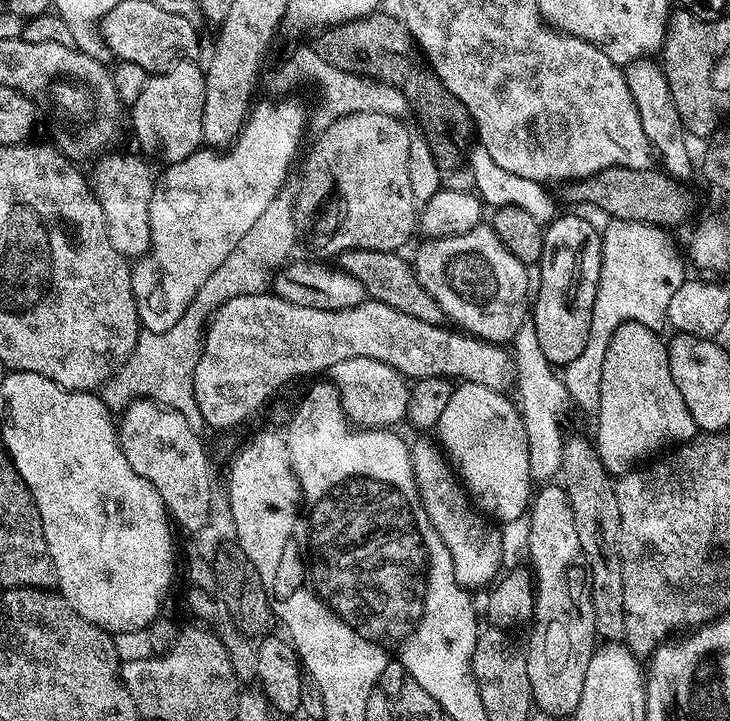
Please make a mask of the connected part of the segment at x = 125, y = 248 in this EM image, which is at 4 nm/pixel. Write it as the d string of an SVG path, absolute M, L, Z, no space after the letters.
M135 155L106 157L96 168L94 191L100 199L102 214L106 214L106 226L110 242L114 242L114 250L129 258L144 258L152 246L150 204L157 177L154 172L152 176L152 168L148 165L151 163L143 155Z

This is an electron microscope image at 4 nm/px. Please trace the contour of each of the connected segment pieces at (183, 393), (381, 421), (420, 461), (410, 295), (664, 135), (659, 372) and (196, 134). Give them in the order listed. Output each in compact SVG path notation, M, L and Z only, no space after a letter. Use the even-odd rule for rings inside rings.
M286 186L276 196L262 215L246 230L246 238L230 250L226 262L206 278L202 290L194 294L190 306L178 318L178 323L165 332L141 331L138 342L127 363L104 385L102 399L109 412L123 413L134 400L155 400L165 408L172 408L186 418L190 430L203 433L206 425L198 402L194 402L194 370L198 366L200 346L204 340L204 329L212 313L221 308L230 298L239 296L259 296L273 287L276 273L285 267L292 247L298 241L296 226L297 189ZM285 259L285 260L284 260Z
M346 358L330 370L331 383L340 392L341 401L353 421L367 428L391 429L408 414L409 381L394 366L374 358Z
M414 439L410 444L412 469L426 514L434 530L438 530L442 542L446 542L446 548L450 550L458 582L469 590L477 590L476 588L482 587L483 584L491 585L501 571L500 536L491 528L493 525L474 507L464 485L448 463L447 456L433 441L432 444L428 440Z
M346 250L338 257L338 268L350 278L356 278L364 287L365 297L377 300L386 306L394 306L394 310L402 310L402 314L410 314L410 318L418 318L422 322L440 324L445 319L443 310L426 294L416 278L411 263L403 260L400 252L383 252L382 250Z
M645 58L623 65L623 70L626 86L634 98L634 106L638 106L638 118L642 118L642 130L646 130L648 145L652 148L658 164L660 160L659 167L673 180L685 182L684 180L692 176L692 156L688 153L690 137L685 132L682 118L672 101L663 67L655 59Z
M636 322L623 324L612 335L606 362L602 362L602 402L594 447L613 478L625 476L641 462L655 457L659 448L687 444L698 435L686 402L672 387L668 346L663 339L660 341L660 335L657 329Z
M182 60L164 72L149 75L138 100L130 105L132 132L145 157L160 155L165 165L182 162L204 144L202 106L206 102L205 69L199 63Z

